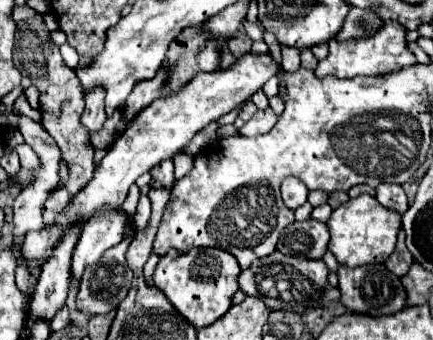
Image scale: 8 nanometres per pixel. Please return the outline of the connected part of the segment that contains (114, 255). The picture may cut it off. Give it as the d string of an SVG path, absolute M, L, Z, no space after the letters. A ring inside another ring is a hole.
M125 237L119 245L109 249L109 253L105 253L105 257L101 257L101 261L97 261L97 265L91 265L89 269L85 269L81 283L79 283L77 299L75 299L77 311L87 313L87 315L109 313L111 309L117 309L117 305L125 299L125 295L129 293L129 287L131 287L131 279L133 279L133 271L129 269L127 261L125 261L125 251L127 251L131 239L133 237Z

